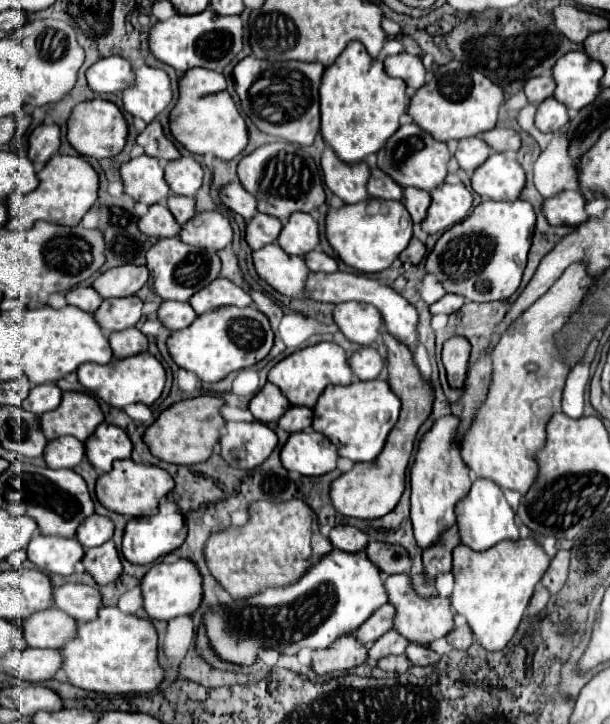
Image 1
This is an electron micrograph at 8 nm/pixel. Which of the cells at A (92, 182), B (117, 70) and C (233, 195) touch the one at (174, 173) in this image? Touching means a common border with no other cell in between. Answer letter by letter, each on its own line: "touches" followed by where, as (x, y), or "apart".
A: apart
B: apart
C: apart

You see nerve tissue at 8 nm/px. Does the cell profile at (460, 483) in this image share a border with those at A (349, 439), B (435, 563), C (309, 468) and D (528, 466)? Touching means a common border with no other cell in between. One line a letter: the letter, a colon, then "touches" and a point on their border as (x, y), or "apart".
A: apart
B: touches (440, 536)
C: apart
D: touches (464, 460)

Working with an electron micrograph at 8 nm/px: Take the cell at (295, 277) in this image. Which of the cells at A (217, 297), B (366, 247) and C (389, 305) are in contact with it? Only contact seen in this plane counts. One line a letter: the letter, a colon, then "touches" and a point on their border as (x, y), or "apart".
A: apart
B: apart
C: touches (304, 284)

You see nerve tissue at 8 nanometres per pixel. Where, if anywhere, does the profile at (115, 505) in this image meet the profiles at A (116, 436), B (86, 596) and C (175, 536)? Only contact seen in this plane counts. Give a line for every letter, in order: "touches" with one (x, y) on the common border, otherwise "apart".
A: touches (113, 463)
B: apart
C: touches (148, 515)

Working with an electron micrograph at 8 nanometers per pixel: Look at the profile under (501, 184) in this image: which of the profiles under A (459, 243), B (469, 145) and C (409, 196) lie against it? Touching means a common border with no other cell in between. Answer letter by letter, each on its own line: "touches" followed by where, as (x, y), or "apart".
A: touches (500, 200)
B: touches (481, 163)
C: apart

